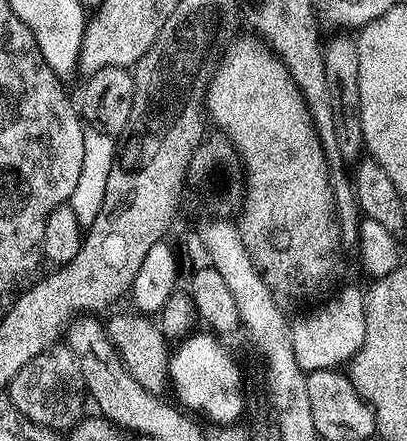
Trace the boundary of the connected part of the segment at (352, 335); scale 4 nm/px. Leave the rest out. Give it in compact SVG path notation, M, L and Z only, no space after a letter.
M340 286L322 305L292 318L290 325L293 357L305 373L342 368L365 341L364 288Z

